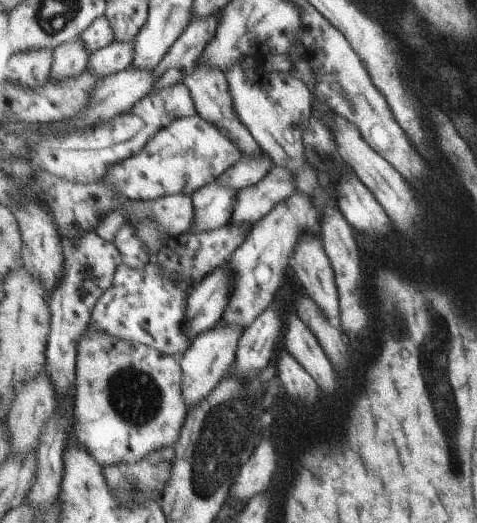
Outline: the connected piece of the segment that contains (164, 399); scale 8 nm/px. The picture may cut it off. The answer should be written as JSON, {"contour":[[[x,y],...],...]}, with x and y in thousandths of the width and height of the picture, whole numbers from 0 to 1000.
{"contour":[[[191,621],[170,646],[164,673],[157,834],[212,891],[224,895],[296,883],[329,860],[358,857],[377,845],[398,795],[394,757],[388,755],[388,707],[377,685],[304,658],[241,654],[237,642],[216,639]]]}

